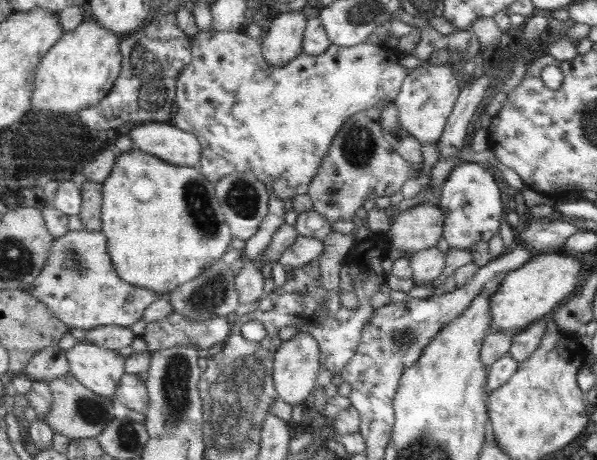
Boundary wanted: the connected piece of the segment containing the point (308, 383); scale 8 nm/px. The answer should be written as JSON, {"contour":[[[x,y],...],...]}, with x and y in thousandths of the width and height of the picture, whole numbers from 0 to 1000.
{"contour":[[[497,722],[476,743],[459,780],[459,835],[467,865],[484,880],[519,878],[521,854],[531,843],[533,815],[541,791],[536,772],[536,750],[519,724]]]}

